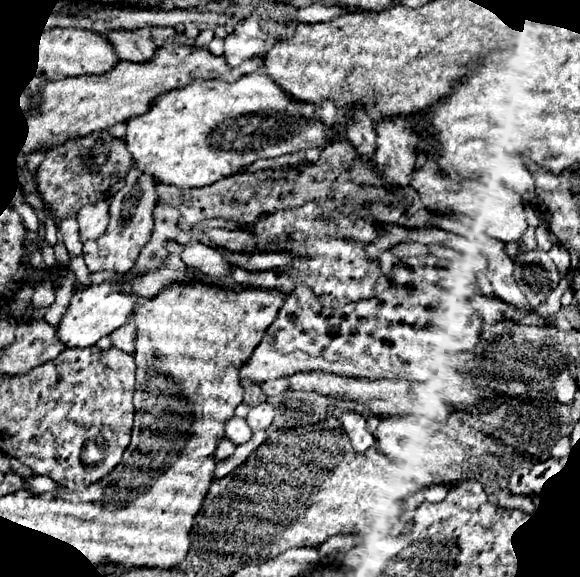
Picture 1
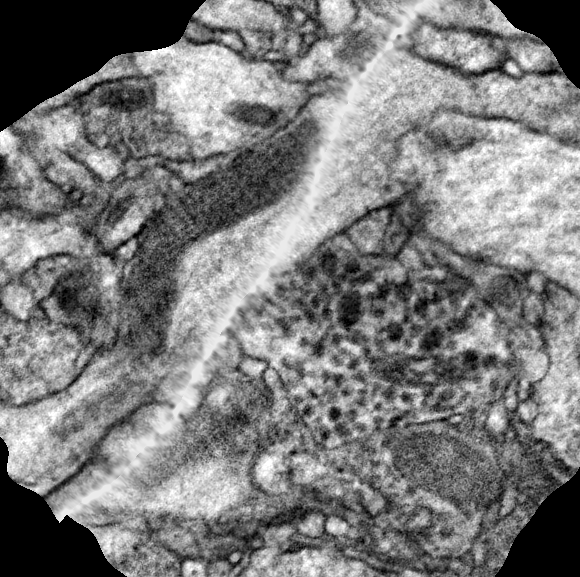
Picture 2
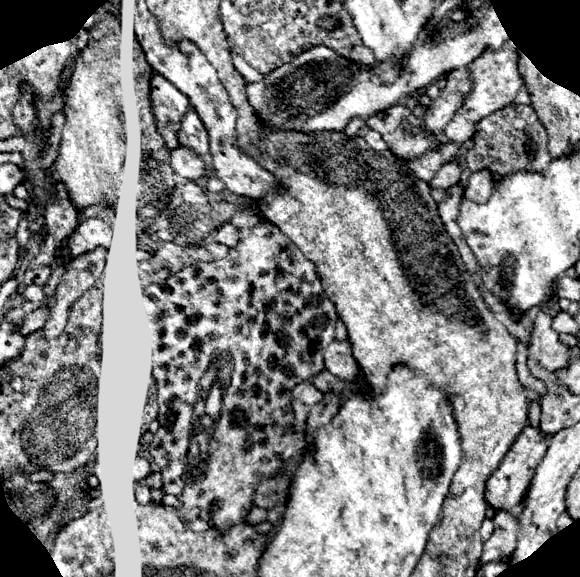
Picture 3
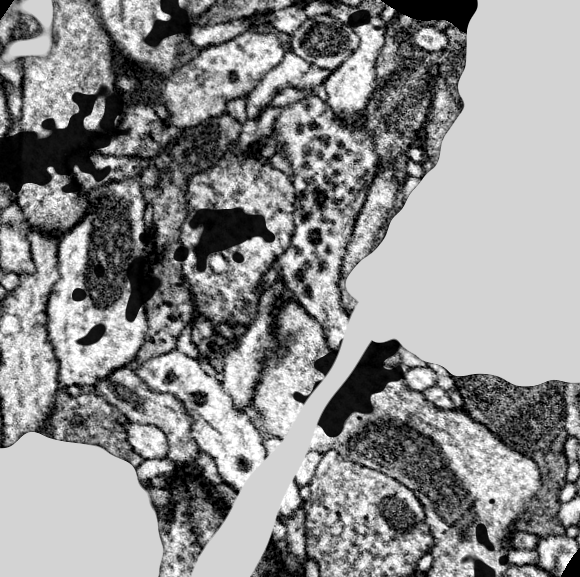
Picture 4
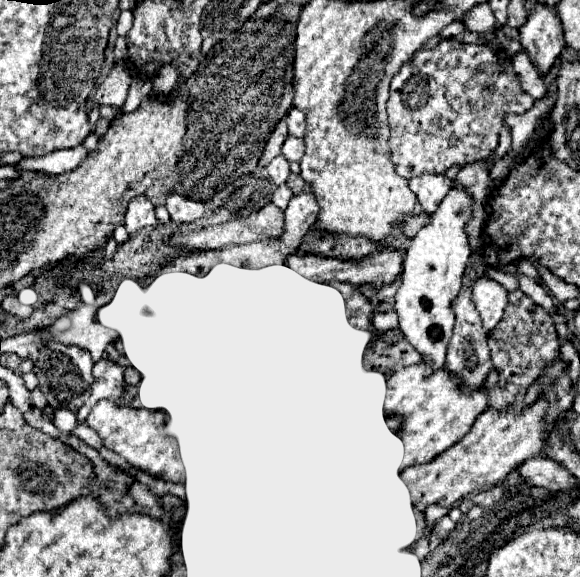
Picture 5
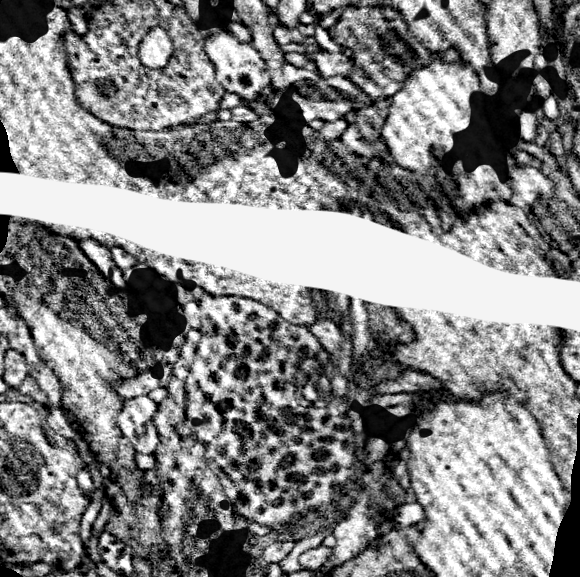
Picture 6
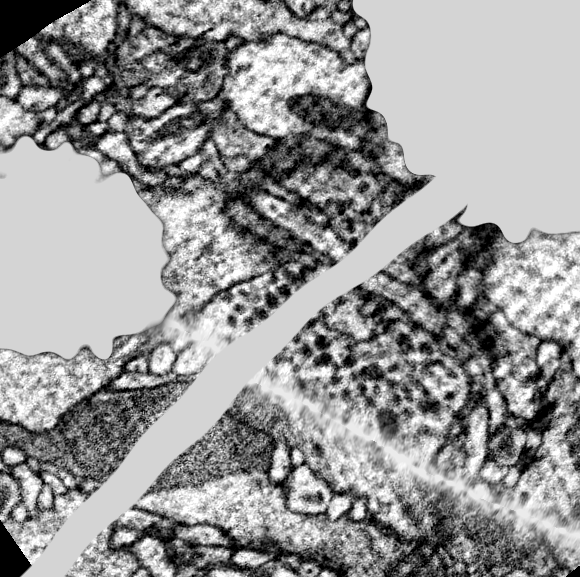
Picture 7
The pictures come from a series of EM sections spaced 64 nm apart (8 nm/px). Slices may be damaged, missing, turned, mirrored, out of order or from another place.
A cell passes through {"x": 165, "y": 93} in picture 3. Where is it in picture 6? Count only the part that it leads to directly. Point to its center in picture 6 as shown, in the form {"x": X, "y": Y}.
{"x": 101, "y": 255}

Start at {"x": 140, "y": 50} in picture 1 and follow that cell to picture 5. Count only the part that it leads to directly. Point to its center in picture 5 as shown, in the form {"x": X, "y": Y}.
{"x": 540, "y": 471}

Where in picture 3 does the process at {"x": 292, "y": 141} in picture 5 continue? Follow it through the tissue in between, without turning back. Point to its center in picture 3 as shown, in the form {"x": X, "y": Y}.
{"x": 187, "y": 163}

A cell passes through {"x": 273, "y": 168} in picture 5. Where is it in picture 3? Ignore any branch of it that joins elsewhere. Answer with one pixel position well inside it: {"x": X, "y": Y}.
{"x": 194, "y": 194}

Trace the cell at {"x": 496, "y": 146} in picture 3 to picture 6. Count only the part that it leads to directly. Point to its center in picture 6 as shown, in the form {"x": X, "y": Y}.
{"x": 386, "y": 56}

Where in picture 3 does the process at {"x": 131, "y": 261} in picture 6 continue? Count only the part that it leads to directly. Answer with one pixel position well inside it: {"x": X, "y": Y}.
{"x": 194, "y": 136}

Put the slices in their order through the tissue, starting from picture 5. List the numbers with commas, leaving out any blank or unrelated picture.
5, 4, 1, 7, 6, 2, 3

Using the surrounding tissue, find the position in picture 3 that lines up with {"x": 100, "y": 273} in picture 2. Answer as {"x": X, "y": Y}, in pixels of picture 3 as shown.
{"x": 350, "y": 109}

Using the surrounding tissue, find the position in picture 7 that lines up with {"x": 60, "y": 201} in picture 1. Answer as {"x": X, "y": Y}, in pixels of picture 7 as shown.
{"x": 144, "y": 69}

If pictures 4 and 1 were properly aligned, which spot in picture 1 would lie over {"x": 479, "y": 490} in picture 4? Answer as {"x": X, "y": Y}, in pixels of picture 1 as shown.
{"x": 144, "y": 510}

